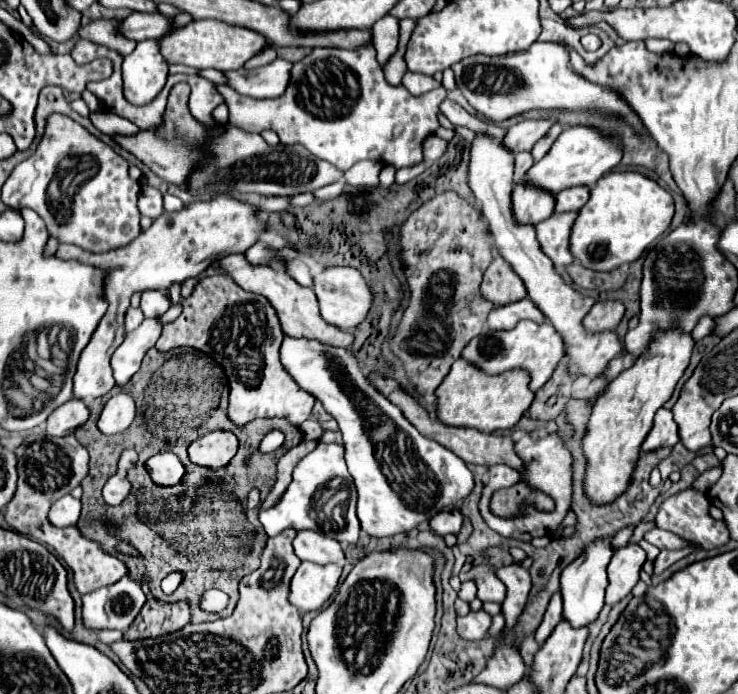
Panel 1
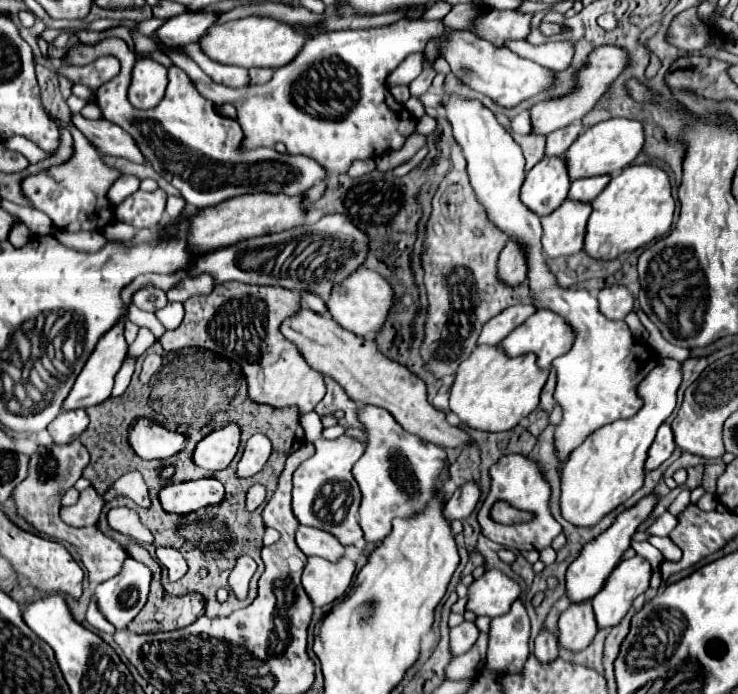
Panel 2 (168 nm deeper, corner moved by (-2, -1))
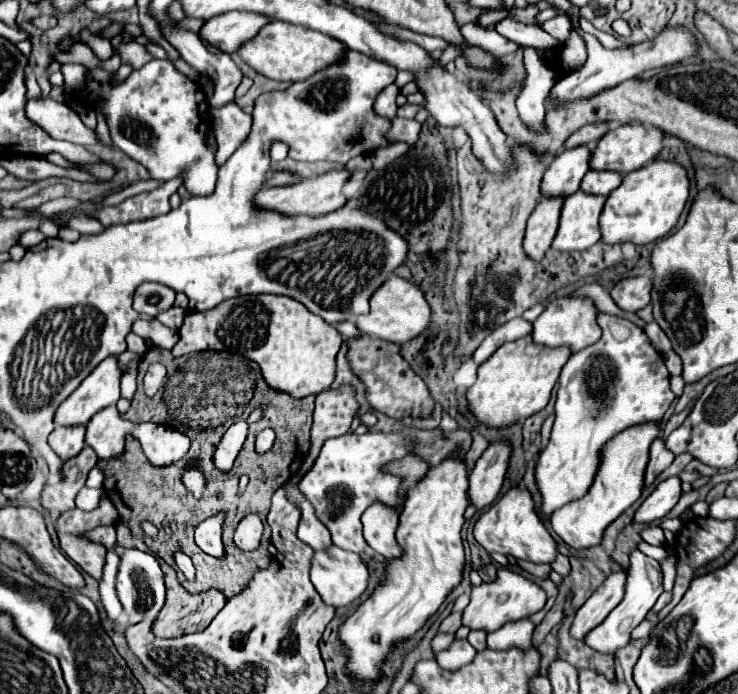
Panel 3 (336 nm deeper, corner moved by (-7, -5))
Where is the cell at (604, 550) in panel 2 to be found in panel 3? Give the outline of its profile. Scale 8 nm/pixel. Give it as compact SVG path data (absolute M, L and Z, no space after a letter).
M670 477L666 481L662 481L652 493L650 497L646 497L646 501L638 507L636 515L634 515L634 523L652 523L656 519L662 519L668 515L668 511L678 503L682 489L680 489L680 479L678 477Z

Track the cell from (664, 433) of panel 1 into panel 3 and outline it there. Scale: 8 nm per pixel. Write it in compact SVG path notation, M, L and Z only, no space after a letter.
M656 439L650 447L650 461L648 461L648 467L646 467L646 477L644 477L644 483L646 485L652 485L652 481L674 461L674 455L668 451L666 447L666 441L664 439Z

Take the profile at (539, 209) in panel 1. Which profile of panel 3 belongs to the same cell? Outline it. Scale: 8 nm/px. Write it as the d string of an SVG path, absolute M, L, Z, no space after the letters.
M574 147L574 149L560 151L542 177L540 183L542 197L566 199L572 193L576 193L580 189L582 177L590 169L588 159L590 159L588 147Z

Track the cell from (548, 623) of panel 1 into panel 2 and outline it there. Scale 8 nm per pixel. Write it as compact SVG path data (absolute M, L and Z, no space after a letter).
M541 629L541 633L537 635L535 639L535 649L533 649L533 655L537 657L537 661L541 665L547 665L551 661L555 661L559 655L557 655L557 639L547 633L545 629Z

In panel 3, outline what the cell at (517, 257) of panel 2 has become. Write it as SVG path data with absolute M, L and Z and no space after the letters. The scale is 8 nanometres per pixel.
M544 197L538 207L532 211L522 247L526 249L526 255L534 261L544 259L546 251L550 249L550 243L558 229L558 217L560 217L562 199L548 199Z

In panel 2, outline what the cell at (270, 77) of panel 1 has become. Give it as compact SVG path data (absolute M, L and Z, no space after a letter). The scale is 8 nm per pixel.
M189 43L185 45L185 53L215 81L227 87L245 87L249 83L249 75L247 69L243 67L231 67L231 65L223 65L219 61L213 61L205 55L205 51L197 45L197 43Z

